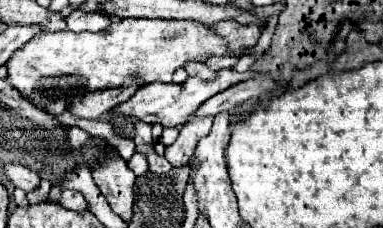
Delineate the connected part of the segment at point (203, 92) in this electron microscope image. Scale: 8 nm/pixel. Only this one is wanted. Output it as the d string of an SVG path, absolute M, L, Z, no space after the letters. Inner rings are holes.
M221 70L219 72L219 78L213 80L213 82L201 82L199 78L193 78L189 76L185 84L173 84L173 82L151 82L151 84L145 84L141 86L127 102L119 104L113 114L119 114L123 118L135 118L135 120L141 120L145 124L161 124L165 128L175 128L175 126L181 126L189 120L189 116L195 112L195 108L199 108L207 98L223 92L225 88L241 82L241 80L247 80L251 78L253 72L235 72L235 70Z

